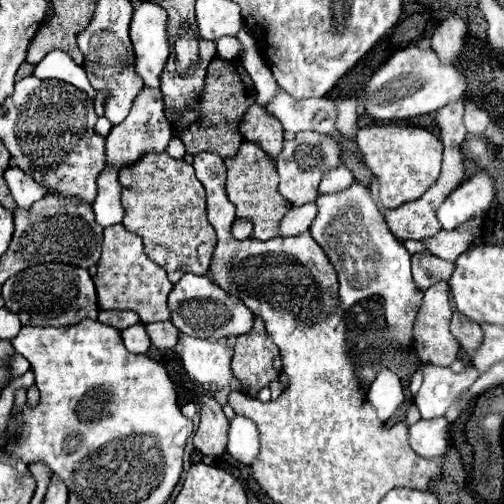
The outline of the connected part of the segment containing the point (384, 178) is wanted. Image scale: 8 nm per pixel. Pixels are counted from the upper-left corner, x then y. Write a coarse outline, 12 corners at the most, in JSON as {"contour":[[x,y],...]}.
{"contour":[[368,125],[356,143],[387,209],[440,175],[442,141],[422,127]]}

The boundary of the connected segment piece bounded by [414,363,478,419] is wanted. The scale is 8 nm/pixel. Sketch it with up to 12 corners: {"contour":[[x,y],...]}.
{"contour":[[422,363],[414,403],[426,419],[442,417],[478,379],[476,367],[454,373]]}

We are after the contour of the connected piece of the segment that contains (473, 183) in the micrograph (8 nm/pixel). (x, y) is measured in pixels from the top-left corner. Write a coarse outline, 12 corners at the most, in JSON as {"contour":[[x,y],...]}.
{"contour":[[478,169],[440,205],[442,229],[484,217],[494,179]]}

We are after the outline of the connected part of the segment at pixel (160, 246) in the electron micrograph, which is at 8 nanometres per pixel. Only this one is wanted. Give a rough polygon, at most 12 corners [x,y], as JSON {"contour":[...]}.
{"contour":[[192,165],[120,169],[122,225],[172,283],[204,275],[216,231]]}

